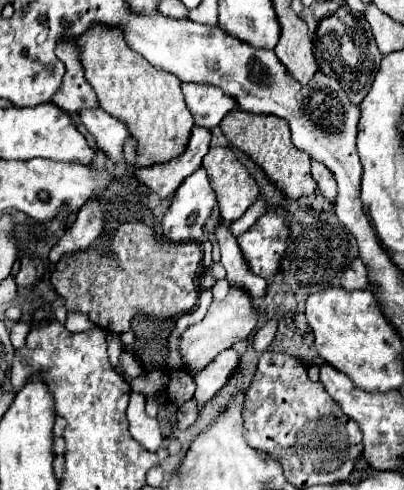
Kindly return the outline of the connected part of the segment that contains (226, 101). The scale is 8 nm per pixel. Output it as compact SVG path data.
M181 84L187 108L191 110L195 118L195 126L203 126L207 130L213 130L219 126L219 122L225 118L227 112L231 112L237 102L223 94L219 88L203 86L203 84Z

